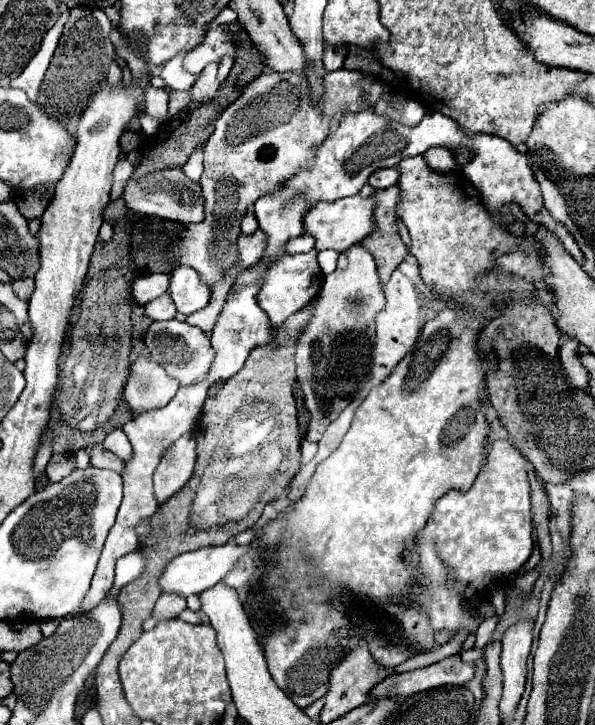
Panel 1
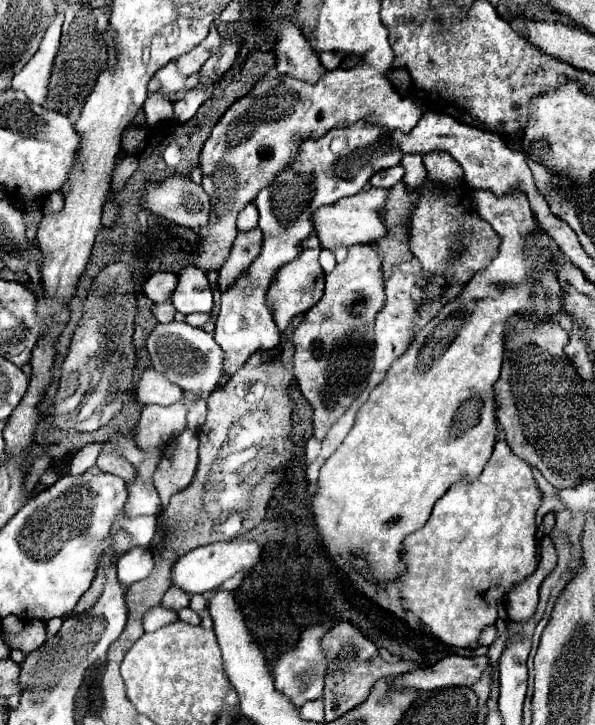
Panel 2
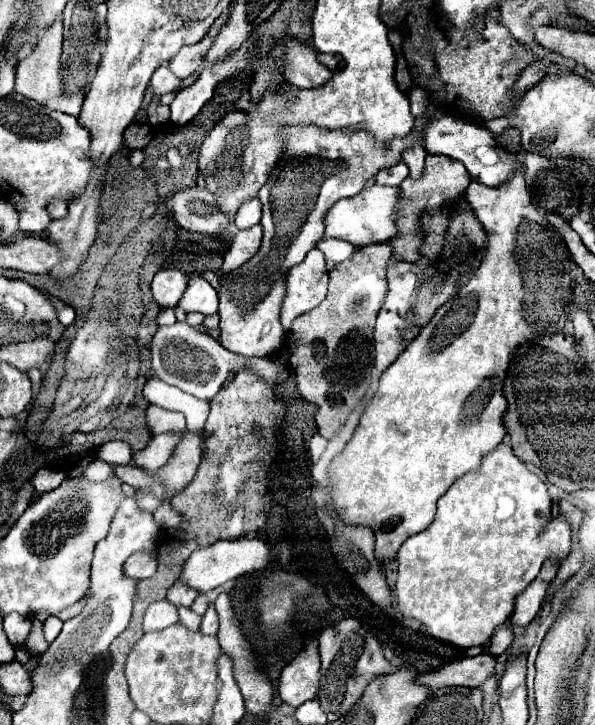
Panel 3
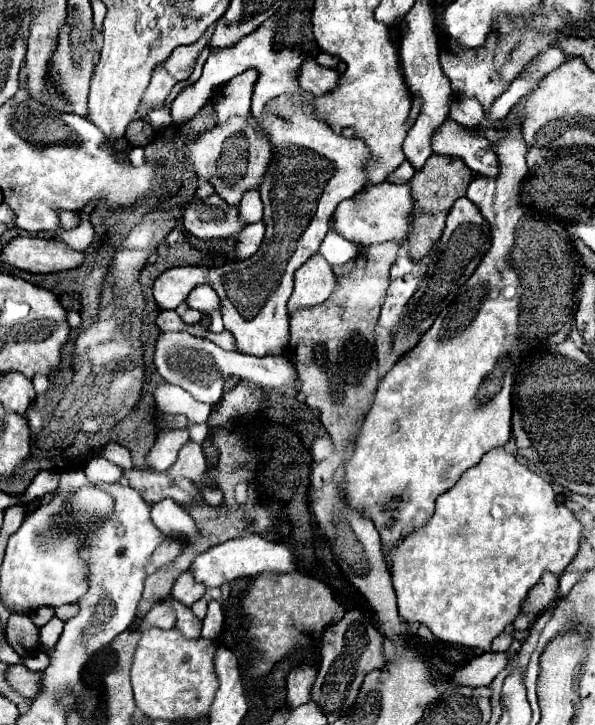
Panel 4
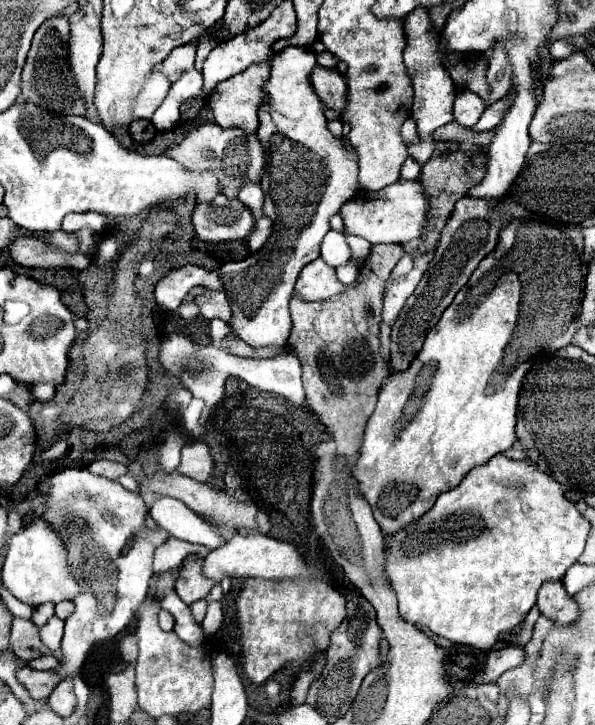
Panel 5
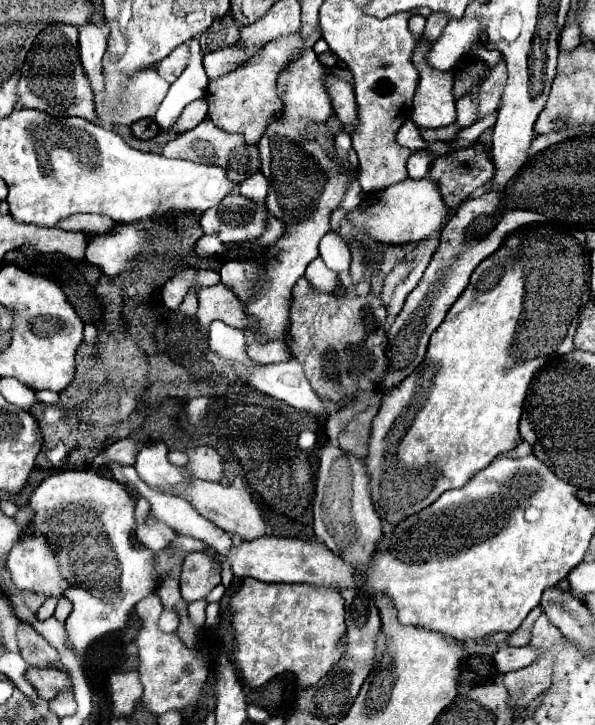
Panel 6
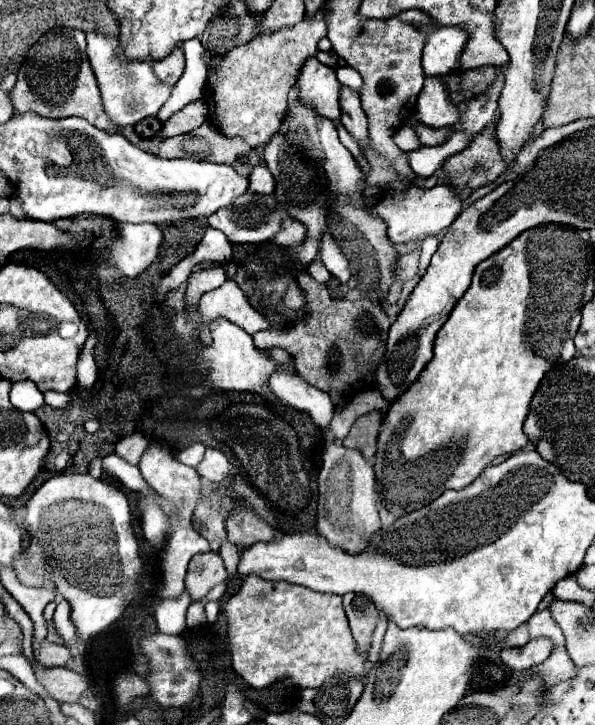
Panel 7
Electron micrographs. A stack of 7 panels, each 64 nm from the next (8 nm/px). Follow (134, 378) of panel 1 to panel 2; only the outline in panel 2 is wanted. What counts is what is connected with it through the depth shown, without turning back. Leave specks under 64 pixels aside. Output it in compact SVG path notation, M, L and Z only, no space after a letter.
M148 368L136 386L136 398L142 404L170 406L170 404L182 402L184 392L176 384L170 384L160 372L156 372L154 368Z

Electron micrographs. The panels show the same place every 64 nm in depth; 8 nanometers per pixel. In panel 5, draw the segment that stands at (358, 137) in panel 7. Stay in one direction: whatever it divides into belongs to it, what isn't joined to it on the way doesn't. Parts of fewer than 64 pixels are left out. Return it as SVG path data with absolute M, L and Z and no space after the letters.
M316 66L316 70L310 76L312 86L316 88L316 94L320 96L320 100L336 110L338 114L344 112L346 108L346 96L348 96L348 86L342 74L338 74L336 70L328 70L322 66Z

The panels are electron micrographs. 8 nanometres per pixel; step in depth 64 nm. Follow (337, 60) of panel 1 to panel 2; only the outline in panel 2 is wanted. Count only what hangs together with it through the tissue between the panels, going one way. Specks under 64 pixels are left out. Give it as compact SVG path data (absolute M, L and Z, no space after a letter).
M320 52L318 56L320 56L320 62L326 70L336 70L344 58L342 52Z

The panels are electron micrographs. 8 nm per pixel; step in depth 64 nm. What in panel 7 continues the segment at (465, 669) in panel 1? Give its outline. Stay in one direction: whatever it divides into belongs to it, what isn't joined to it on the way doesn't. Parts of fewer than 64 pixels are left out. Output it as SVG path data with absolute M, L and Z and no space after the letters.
M534 638L526 646L502 650L502 662L510 670L522 672L544 662L552 654L552 650L554 650L554 642L550 638Z

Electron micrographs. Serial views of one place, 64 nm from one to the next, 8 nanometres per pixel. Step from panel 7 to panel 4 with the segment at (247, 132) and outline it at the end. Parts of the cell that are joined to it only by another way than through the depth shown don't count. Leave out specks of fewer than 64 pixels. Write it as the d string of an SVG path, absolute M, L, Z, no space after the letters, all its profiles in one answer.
M246 70L222 86L222 98L214 102L218 122L226 122L230 116L250 118L252 110L252 90L256 84L256 72Z

